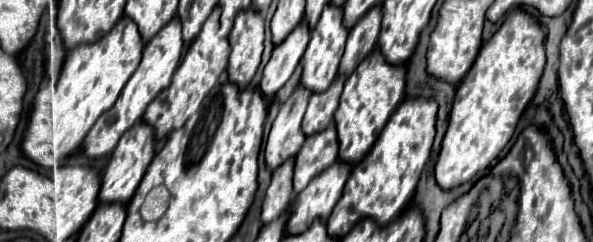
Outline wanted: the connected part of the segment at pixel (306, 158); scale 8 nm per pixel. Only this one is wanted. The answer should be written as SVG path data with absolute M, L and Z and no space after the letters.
M328 125L328 129L306 137L296 163L294 163L294 191L300 193L306 185L326 171L332 163L338 161L338 137L336 127Z

